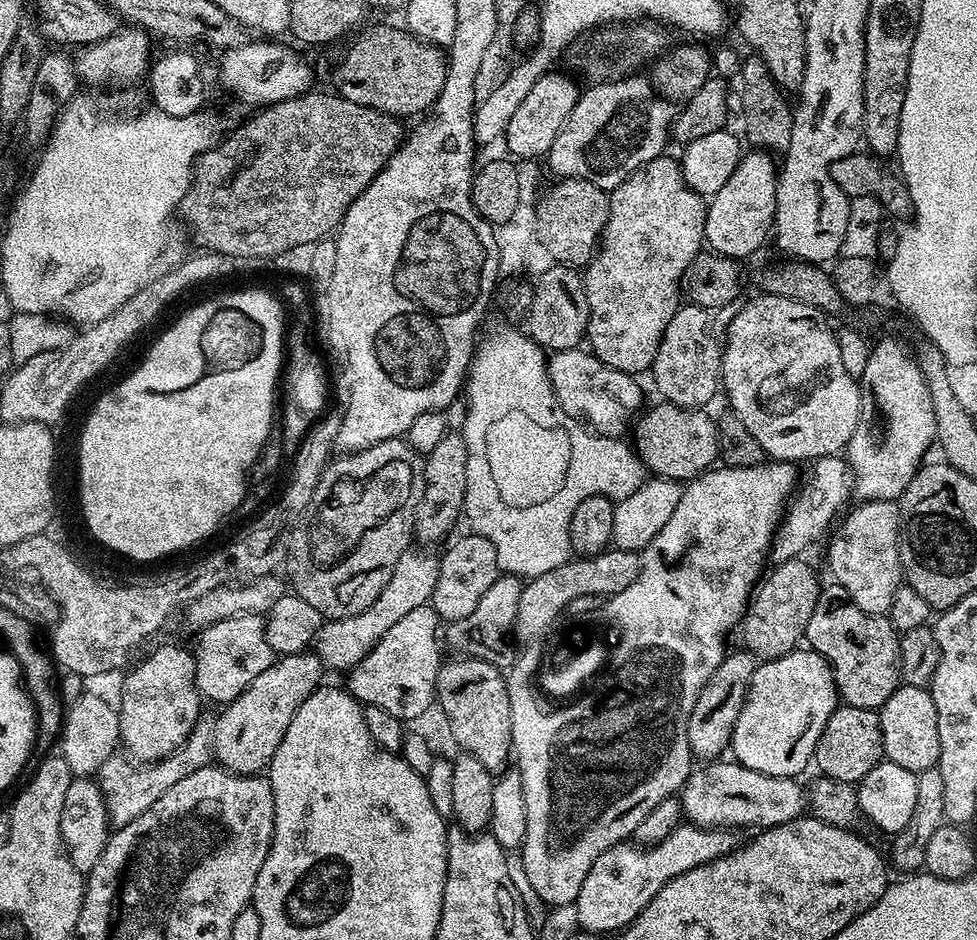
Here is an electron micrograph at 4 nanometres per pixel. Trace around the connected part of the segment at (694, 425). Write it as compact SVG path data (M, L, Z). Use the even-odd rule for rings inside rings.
M659 402L652 409L641 411L634 420L634 432L636 428L636 444L634 451L644 463L645 469L653 477L677 482L695 480L703 472L709 471L717 463L720 455L720 443L716 433L717 421L707 416L707 411L698 408L683 408L677 404Z

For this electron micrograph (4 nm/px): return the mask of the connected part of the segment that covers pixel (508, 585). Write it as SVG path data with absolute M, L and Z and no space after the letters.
M501 574L486 594L482 594L482 599L478 601L478 606L466 618L453 620L447 625L448 644L452 648L457 648L457 653L468 658L485 660L495 664L497 668L504 670L511 665L514 659L514 652L511 652L504 644L499 644L496 640L504 640L509 635L513 635L516 627L516 615L518 614L518 602L524 589L521 577Z

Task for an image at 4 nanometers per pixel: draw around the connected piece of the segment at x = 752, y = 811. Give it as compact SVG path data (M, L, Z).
M720 758L703 766L693 767L688 781L679 792L682 816L689 824L700 828L763 830L801 819L806 812L806 788L799 779L790 776L758 774L737 764L735 759Z

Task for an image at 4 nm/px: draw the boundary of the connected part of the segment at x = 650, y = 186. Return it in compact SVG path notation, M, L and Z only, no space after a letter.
M665 154L646 162L630 174L608 197L608 221L592 260L583 269L584 289L588 303L586 344L593 355L614 370L633 374L647 373L656 362L658 346L670 318L682 305L682 281L690 262L705 247L704 227L708 206L686 182L679 159Z

